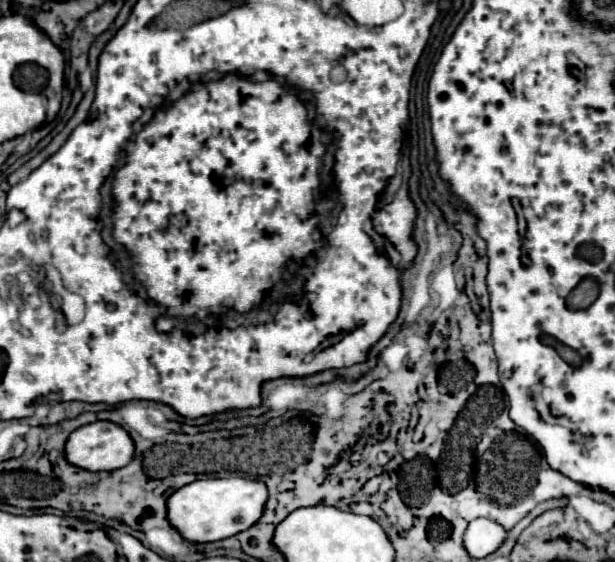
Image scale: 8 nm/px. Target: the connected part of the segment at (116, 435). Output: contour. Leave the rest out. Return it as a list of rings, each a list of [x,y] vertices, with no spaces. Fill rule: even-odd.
[[[94,422],[94,424],[86,424],[78,430],[74,430],[66,442],[66,458],[70,464],[80,466],[84,470],[90,472],[100,472],[100,470],[116,470],[122,468],[126,464],[130,464],[130,460],[134,458],[134,440],[130,438],[130,434],[114,424],[114,422]]]

